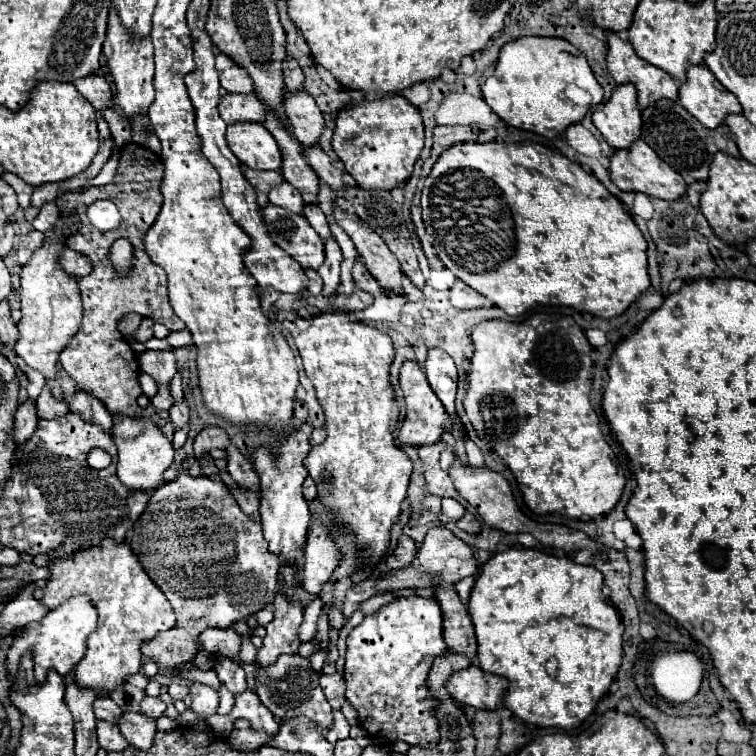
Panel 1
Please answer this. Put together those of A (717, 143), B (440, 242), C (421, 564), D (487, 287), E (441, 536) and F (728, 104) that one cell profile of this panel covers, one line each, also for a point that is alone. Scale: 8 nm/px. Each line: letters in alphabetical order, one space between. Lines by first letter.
A
B D
C E
F

